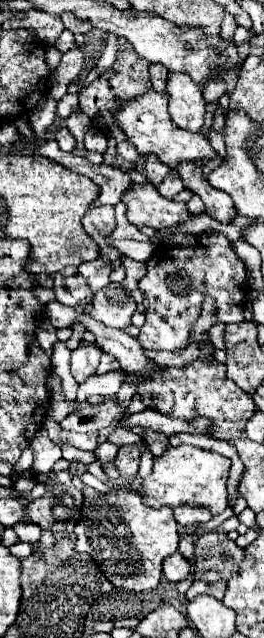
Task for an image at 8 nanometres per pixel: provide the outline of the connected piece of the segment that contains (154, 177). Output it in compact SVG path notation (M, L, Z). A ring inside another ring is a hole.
M149 154L149 156L145 158L145 174L147 174L149 182L151 182L153 186L157 186L157 184L161 184L161 182L165 180L165 176L169 174L169 168L167 168L157 156Z

